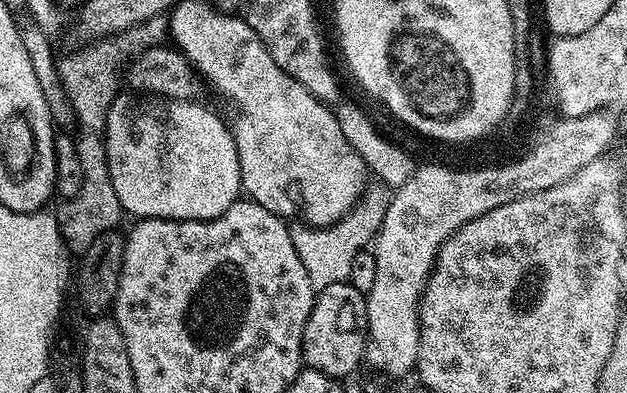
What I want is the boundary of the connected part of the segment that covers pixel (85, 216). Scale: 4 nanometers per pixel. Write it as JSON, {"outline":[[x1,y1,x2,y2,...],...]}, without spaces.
{"outline":[[152,18,136,24,114,38,96,39,88,43,91,44,88,48,83,48,80,52,65,57,64,60,62,57,58,61,59,77,75,111,75,124,77,128,80,128,79,136,74,137,77,159,81,164,79,193,73,198,64,199,63,205,57,208,63,242,72,253,82,254,91,245,93,238,118,229,119,219,124,219,125,216,117,198,117,190,113,190,113,182,109,178,107,165,107,137,105,135,107,115,111,109,111,103,114,102,121,88,120,77,119,80,115,77,115,71,118,70,119,63,121,63,121,68,124,61,132,54,138,54,144,48,162,45,168,36,168,21,163,18]]}

